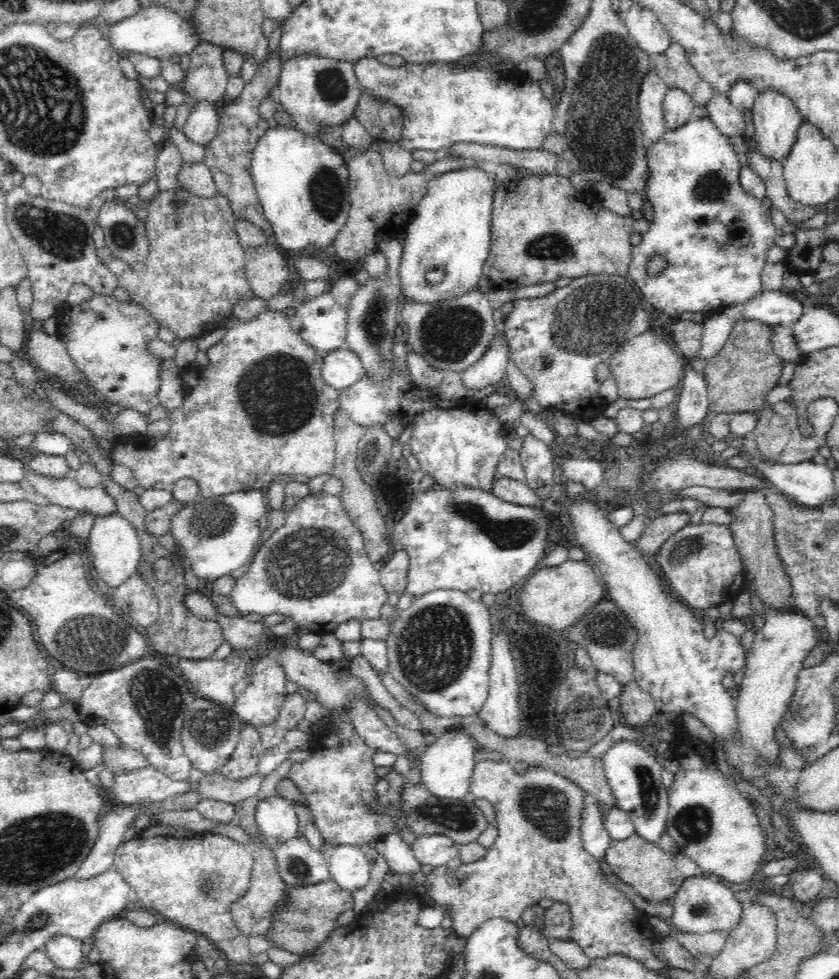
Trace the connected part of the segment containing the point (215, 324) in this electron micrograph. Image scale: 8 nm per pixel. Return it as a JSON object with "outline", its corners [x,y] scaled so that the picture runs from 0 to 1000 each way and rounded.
{"outline":[[[221,191],[191,194],[175,207],[175,259],[170,267],[160,268],[139,282],[141,292],[150,294],[156,305],[169,311],[179,322],[203,335],[215,347],[229,347],[266,334],[286,307],[303,304],[292,279],[292,252],[285,247],[279,233],[280,223],[273,204],[262,197],[234,199]]]}

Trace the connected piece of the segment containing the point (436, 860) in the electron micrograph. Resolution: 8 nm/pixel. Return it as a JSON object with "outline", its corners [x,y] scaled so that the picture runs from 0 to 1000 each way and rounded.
{"outline":[[[505,852],[498,854],[491,862],[496,879],[508,885],[532,885],[540,877],[547,875],[548,862],[540,856],[527,852]]]}

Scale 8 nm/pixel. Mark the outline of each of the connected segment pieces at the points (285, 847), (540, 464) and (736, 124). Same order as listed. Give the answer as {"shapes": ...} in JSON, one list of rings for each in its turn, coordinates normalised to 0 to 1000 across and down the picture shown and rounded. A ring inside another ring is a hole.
{"shapes":[[[[353,855],[343,860],[329,860],[322,857],[322,860],[327,870],[330,870],[330,889],[334,890],[335,897],[341,900],[341,903],[365,905],[379,903],[393,897],[392,880],[386,878],[384,870],[378,870],[369,864],[365,856]]],[[[632,442],[625,447],[619,462],[629,496],[642,511],[651,511],[660,496],[660,475],[656,456]]],[[[852,95],[841,108],[844,122],[865,139],[887,139],[889,122],[886,114],[876,110],[865,96]]]]}

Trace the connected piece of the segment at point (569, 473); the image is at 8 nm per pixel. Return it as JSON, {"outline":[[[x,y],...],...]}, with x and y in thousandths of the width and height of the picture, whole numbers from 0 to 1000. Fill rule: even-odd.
{"outline":[[[702,468],[701,470],[673,469],[667,477],[671,480],[671,485],[678,491],[696,495],[697,501],[694,506],[708,505],[710,497],[715,496],[715,493],[720,490],[720,481],[713,468]]]}

